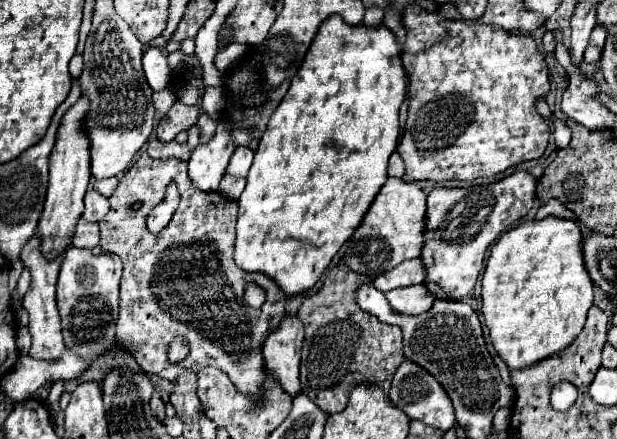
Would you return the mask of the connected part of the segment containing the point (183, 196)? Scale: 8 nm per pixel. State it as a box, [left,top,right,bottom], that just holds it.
[100,152,284,402]

